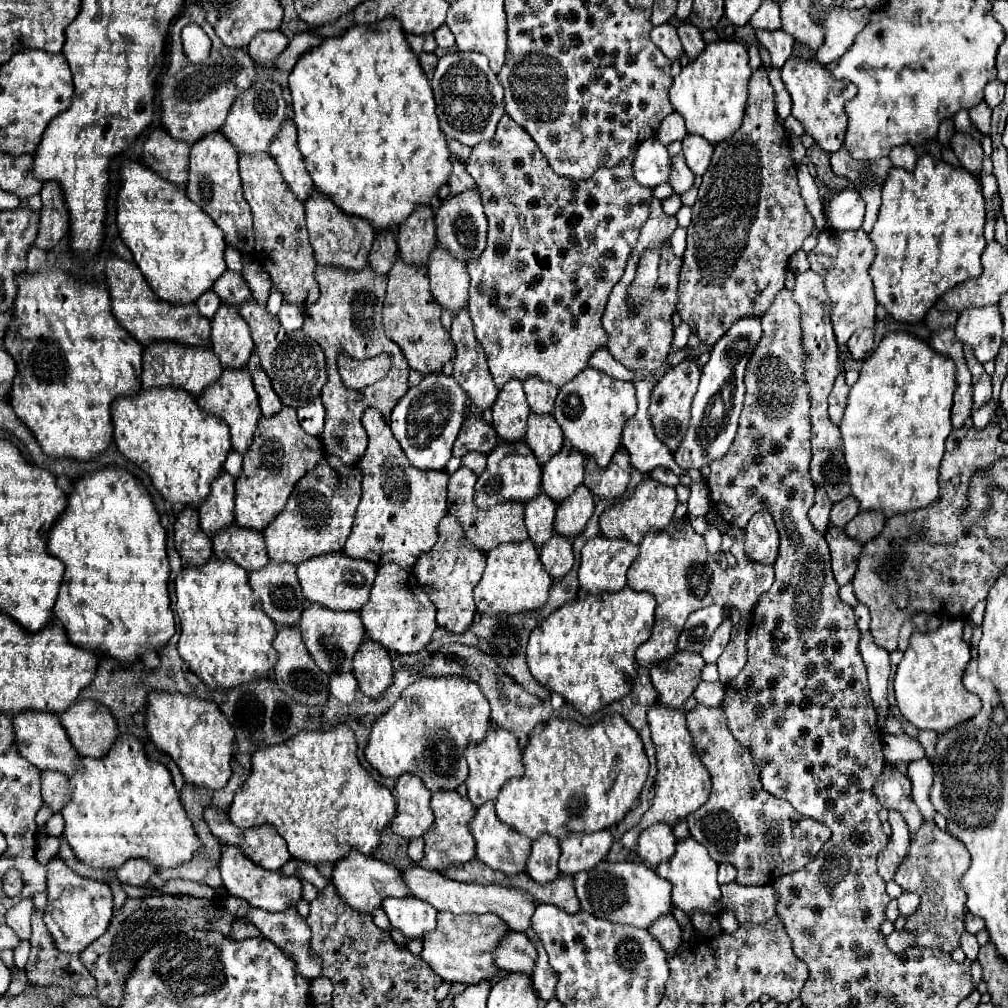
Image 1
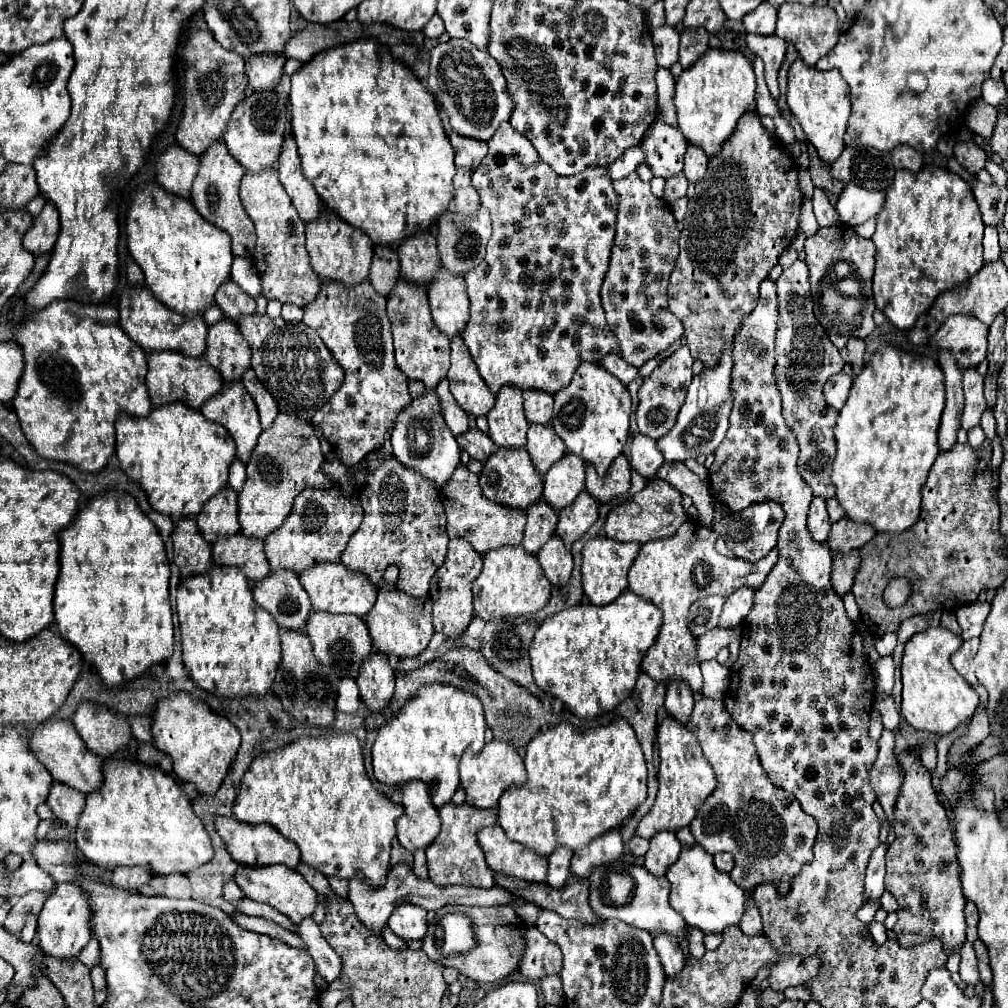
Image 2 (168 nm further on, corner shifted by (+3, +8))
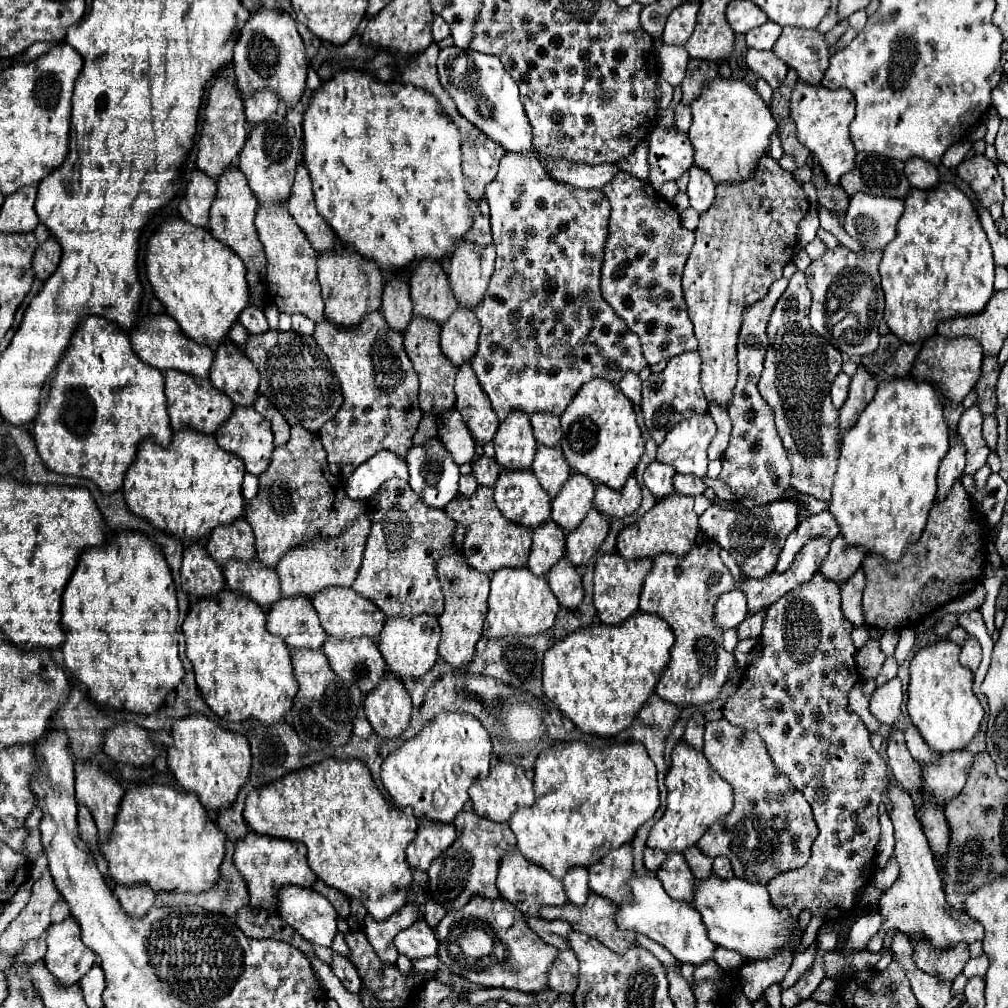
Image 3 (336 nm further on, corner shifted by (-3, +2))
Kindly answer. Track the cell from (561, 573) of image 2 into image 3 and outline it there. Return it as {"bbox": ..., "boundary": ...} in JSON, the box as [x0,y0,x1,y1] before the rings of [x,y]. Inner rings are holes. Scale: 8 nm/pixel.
{"bbox":[547,557,583,609],"boundary":[[[561,557],[555,567],[547,573],[549,587],[553,595],[559,599],[563,607],[575,609],[583,601],[583,587],[581,587],[581,575],[575,573],[573,563],[567,557]]]}

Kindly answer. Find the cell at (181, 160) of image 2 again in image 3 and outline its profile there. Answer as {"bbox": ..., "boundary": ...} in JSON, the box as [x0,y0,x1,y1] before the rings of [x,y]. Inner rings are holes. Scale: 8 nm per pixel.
{"bbox":[179,169,217,227],"boundary":[[[199,169],[193,171],[191,179],[185,187],[185,193],[179,201],[181,217],[185,221],[189,221],[191,225],[205,227],[207,217],[209,217],[209,207],[215,197],[215,189],[217,189],[215,179],[209,179],[209,175]]]}

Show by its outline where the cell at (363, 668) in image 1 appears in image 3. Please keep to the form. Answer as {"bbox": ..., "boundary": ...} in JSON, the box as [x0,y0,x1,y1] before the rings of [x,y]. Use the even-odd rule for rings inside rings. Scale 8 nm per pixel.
{"bbox":[363,671,411,739],"boundary":[[[389,671],[377,687],[367,693],[363,707],[375,733],[383,739],[399,737],[411,719],[411,697],[403,681]]]}

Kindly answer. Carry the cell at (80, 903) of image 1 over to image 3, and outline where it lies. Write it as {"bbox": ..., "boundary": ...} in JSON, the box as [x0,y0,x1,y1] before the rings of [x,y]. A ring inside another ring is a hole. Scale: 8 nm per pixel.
{"bbox":[45,917,95,985],"boundary":[[[73,917],[49,925],[45,965],[61,985],[79,983],[95,965],[95,953],[83,945],[81,927]]]}

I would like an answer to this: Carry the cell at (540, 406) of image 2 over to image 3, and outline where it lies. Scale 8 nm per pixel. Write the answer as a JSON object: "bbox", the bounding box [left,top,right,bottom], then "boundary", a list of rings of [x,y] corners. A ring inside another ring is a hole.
{"bbox":[531,411,561,447],"boundary":[[[537,411],[531,415],[531,425],[533,425],[533,435],[539,445],[547,445],[547,447],[559,445],[559,439],[561,439],[559,417]]]}

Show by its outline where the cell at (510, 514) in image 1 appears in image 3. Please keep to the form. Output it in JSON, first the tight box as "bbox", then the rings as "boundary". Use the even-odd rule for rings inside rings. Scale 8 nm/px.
{"bbox":[445,487,531,573],"boundary":[[[477,487],[471,497],[457,495],[451,505],[445,507],[445,513],[465,527],[463,555],[471,567],[481,573],[493,573],[499,567],[523,567],[527,565],[531,549],[531,529],[513,521],[507,521],[493,501],[493,491],[489,487]]]}

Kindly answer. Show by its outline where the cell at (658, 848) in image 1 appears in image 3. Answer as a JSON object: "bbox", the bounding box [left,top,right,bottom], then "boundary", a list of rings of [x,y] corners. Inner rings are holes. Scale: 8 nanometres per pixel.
{"bbox":[655,853,693,901],"boundary":[[[667,853],[665,863],[655,871],[655,877],[663,883],[663,889],[679,901],[691,901],[693,893],[693,873],[683,857],[683,853]]]}

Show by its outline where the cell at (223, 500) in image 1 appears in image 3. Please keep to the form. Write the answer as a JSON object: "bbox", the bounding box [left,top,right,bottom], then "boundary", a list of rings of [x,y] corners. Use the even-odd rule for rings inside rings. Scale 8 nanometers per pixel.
{"bbox":[207,517,255,565],"boundary":[[[245,517],[215,527],[207,539],[207,553],[225,565],[227,559],[255,559],[255,537]]]}

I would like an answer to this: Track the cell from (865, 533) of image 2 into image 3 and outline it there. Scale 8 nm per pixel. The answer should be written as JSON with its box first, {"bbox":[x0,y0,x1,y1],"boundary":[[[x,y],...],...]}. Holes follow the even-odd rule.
{"bbox":[821,535,867,583],"boundary":[[[837,535],[831,541],[831,549],[829,555],[825,557],[825,561],[821,563],[821,573],[835,581],[835,583],[843,583],[847,581],[863,563],[867,551],[859,549],[859,547],[851,547],[845,543],[845,539],[841,535]]]}

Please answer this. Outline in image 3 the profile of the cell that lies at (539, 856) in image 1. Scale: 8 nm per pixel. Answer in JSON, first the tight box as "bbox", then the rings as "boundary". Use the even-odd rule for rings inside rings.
{"bbox":[563,867,589,905],"boundary":[[[571,867],[563,877],[563,887],[567,893],[567,899],[575,905],[583,905],[587,901],[589,885],[587,885],[587,869],[585,867]]]}

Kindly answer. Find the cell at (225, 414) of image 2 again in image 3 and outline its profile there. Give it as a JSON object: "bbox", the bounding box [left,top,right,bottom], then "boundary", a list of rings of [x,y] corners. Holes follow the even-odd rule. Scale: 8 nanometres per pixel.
{"bbox":[215,405,275,477],"boundary":[[[253,405],[235,407],[231,417],[215,431],[215,439],[225,451],[239,455],[247,471],[255,477],[267,469],[275,449],[269,421],[265,421]]]}

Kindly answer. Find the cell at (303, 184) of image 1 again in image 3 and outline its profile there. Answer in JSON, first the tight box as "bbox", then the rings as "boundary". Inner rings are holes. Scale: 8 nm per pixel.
{"bbox":[287,163,335,251],"boundary":[[[303,163],[297,167],[291,197],[287,199],[287,209],[295,217],[297,225],[303,229],[315,251],[331,251],[335,247],[335,233],[329,223],[317,213],[309,171]]]}

